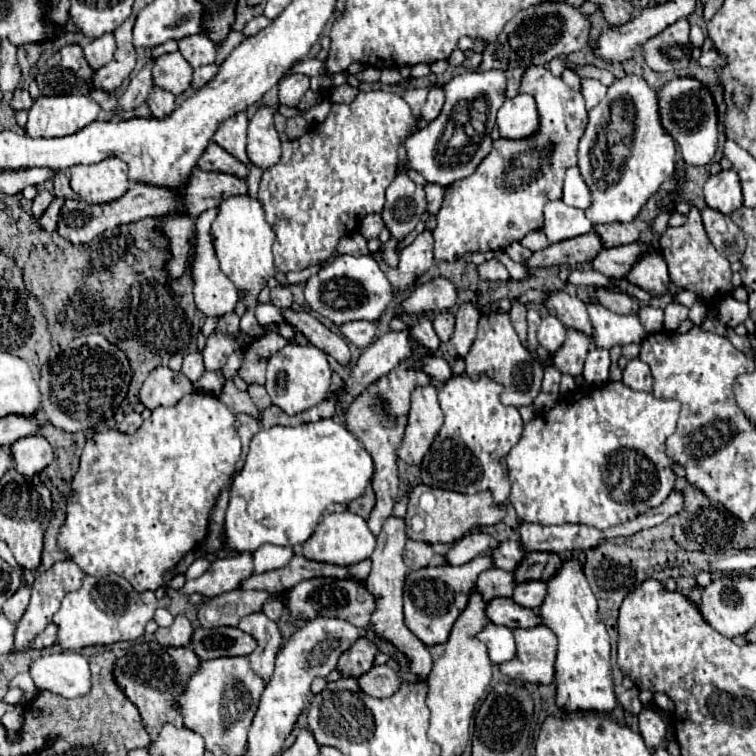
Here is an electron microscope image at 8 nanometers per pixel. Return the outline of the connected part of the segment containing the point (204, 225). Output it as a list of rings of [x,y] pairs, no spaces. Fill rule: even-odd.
[[[218,208],[206,210],[196,218],[196,256],[194,256],[194,266],[192,266],[192,276],[194,276],[194,298],[198,310],[202,310],[206,316],[224,316],[226,312],[232,312],[236,302],[238,302],[238,292],[236,286],[220,272],[212,238],[210,238],[210,226],[218,214]]]

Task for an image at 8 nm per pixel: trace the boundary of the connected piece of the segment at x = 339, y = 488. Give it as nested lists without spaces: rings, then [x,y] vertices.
[[[320,418],[318,422],[308,422],[308,424],[300,424],[300,426],[272,426],[272,428],[260,428],[260,432],[254,434],[254,438],[250,440],[250,450],[248,450],[248,456],[246,456],[246,462],[244,462],[244,468],[242,472],[234,478],[234,484],[232,484],[232,490],[230,490],[230,504],[226,508],[226,518],[224,518],[224,530],[226,530],[226,536],[228,536],[228,546],[236,552],[254,552],[256,548],[260,548],[262,544],[274,544],[274,546],[298,546],[298,544],[304,544],[310,534],[314,532],[316,524],[318,524],[318,518],[322,516],[322,512],[330,506],[330,504],[348,504],[356,498],[360,498],[366,490],[366,486],[370,484],[374,476],[374,462],[372,462],[372,456],[368,454],[368,450],[360,444],[360,440],[348,432],[344,428],[344,424],[340,422],[334,422],[332,418]]]

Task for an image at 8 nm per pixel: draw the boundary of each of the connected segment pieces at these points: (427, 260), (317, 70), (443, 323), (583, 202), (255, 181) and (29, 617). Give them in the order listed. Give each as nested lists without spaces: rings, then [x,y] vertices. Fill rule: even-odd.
[[[424,230],[416,236],[416,240],[400,252],[400,260],[396,268],[390,268],[386,262],[380,262],[382,272],[394,286],[394,294],[414,286],[416,280],[434,266],[432,256],[432,232]]]
[[[312,58],[312,60],[306,60],[306,62],[298,62],[290,72],[292,74],[294,72],[302,72],[306,76],[318,76],[318,74],[326,74],[326,64],[322,60]]]
[[[448,310],[436,314],[434,316],[434,330],[442,342],[448,342],[448,338],[454,332],[454,316]]]
[[[572,166],[570,170],[566,170],[566,180],[564,180],[564,196],[562,200],[568,204],[568,206],[574,206],[574,208],[582,208],[586,210],[590,206],[590,190],[588,186],[584,184],[582,176],[580,176],[580,170],[576,166]]]
[[[252,162],[248,164],[248,186],[250,186],[250,190],[248,190],[248,194],[250,196],[254,196],[256,198],[256,194],[258,194],[258,184],[260,184],[260,176],[262,176],[262,168],[260,166],[254,166]]]
[[[66,558],[62,562],[56,562],[52,568],[48,568],[46,572],[42,572],[42,574],[36,576],[36,580],[32,584],[30,604],[28,604],[24,616],[16,622],[16,638],[14,638],[14,648],[12,648],[14,654],[24,652],[30,646],[30,642],[52,622],[52,616],[56,614],[56,610],[58,610],[60,600],[64,598],[64,594],[70,592],[70,590],[78,590],[82,586],[82,578],[84,576],[86,576],[84,570],[74,560],[70,560],[70,558]]]

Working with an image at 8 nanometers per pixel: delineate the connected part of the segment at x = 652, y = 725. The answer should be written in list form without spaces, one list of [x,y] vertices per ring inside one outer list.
[[[644,708],[638,716],[638,724],[640,724],[640,734],[642,734],[648,748],[658,748],[664,742],[666,724],[662,722],[662,718],[654,710]]]

